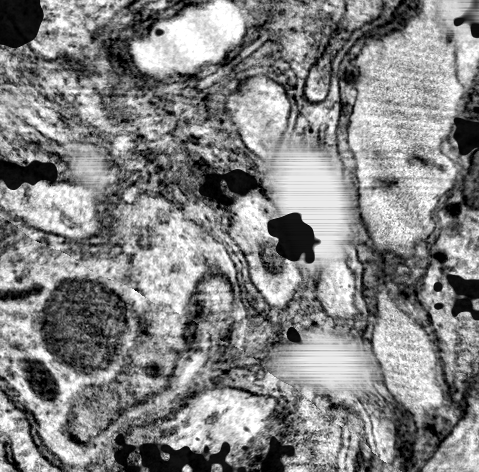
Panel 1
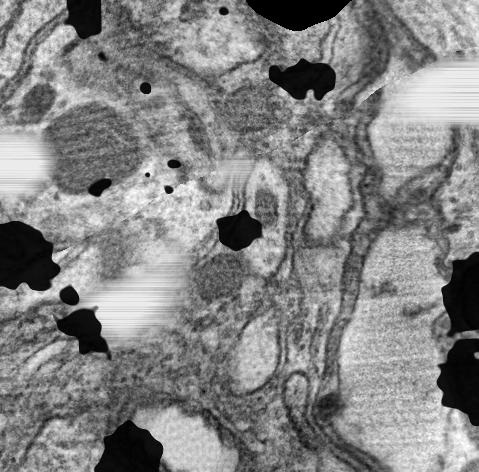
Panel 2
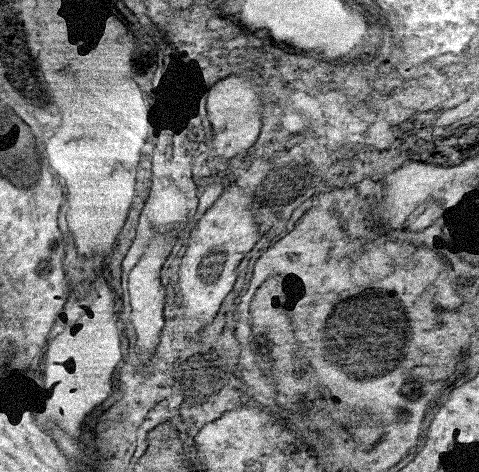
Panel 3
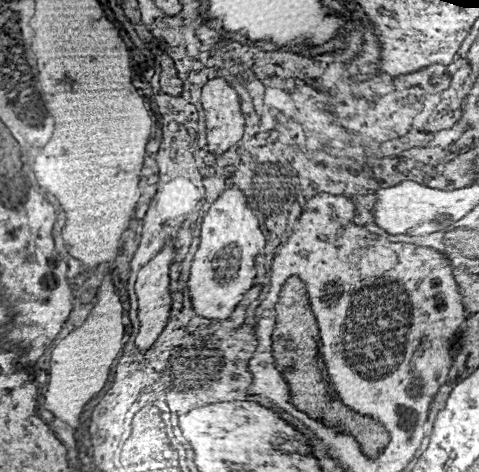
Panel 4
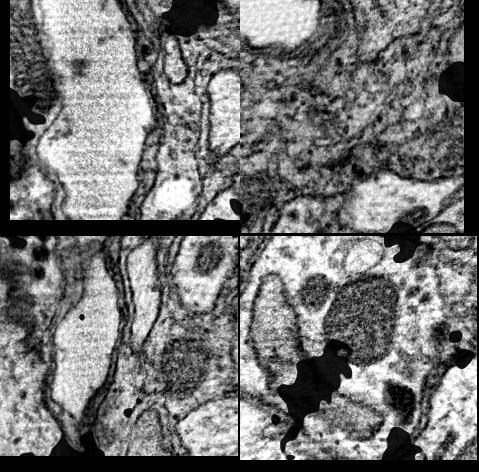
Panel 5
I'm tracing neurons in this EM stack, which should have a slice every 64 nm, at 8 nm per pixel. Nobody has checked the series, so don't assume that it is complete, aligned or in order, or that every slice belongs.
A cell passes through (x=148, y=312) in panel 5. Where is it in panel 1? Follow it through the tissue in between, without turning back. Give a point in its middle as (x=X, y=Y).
(x=334, y=290)

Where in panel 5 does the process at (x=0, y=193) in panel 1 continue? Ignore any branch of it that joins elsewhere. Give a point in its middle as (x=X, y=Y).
(x=386, y=207)

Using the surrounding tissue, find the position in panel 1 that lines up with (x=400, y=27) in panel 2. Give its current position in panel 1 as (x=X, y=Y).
(x=428, y=454)

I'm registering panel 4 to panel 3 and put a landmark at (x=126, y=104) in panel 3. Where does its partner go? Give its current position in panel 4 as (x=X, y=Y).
(x=125, y=109)

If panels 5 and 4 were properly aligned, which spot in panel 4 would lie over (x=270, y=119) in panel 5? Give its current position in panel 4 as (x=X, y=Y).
(x=277, y=110)

